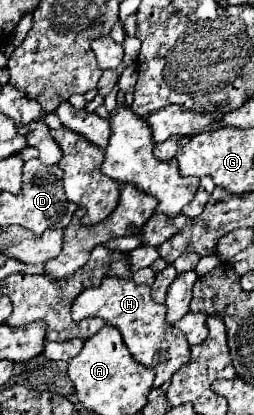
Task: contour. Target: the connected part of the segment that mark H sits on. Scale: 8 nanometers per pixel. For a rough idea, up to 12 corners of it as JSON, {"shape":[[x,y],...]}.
{"shape":[[107,276],[73,302],[73,320],[113,324],[155,386],[189,362],[167,306],[131,278]]}

